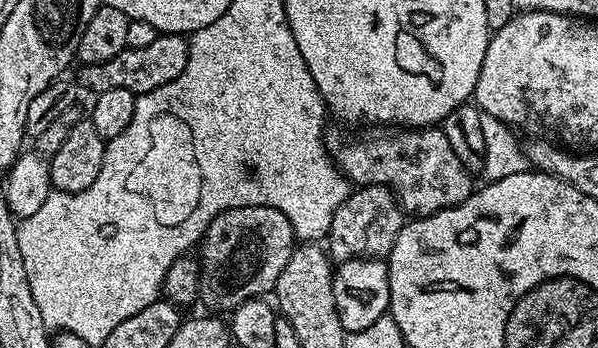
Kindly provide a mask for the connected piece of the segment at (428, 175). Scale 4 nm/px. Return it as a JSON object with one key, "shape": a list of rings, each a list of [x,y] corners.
{"shape":[[[371,128],[368,134],[355,132],[350,138],[347,134],[335,130],[326,135],[325,141],[327,149],[335,164],[344,176],[356,187],[360,186],[387,186],[399,199],[403,213],[415,218],[428,218],[431,214],[436,214],[442,210],[453,208],[473,193],[471,186],[472,171],[457,160],[457,152],[449,145],[449,140],[445,140],[442,129],[439,128]]]}

